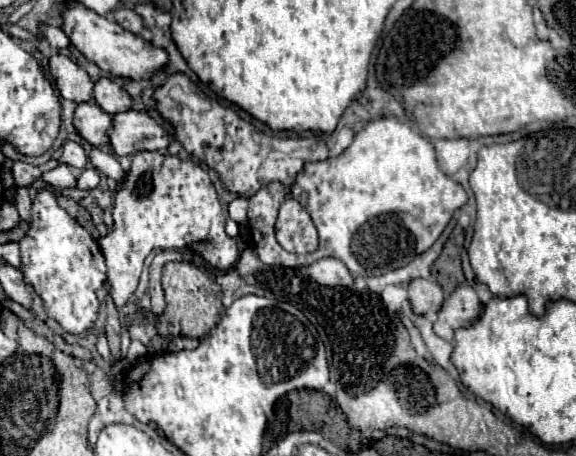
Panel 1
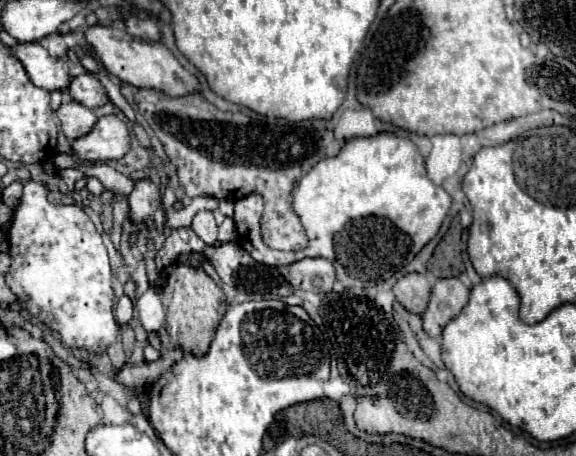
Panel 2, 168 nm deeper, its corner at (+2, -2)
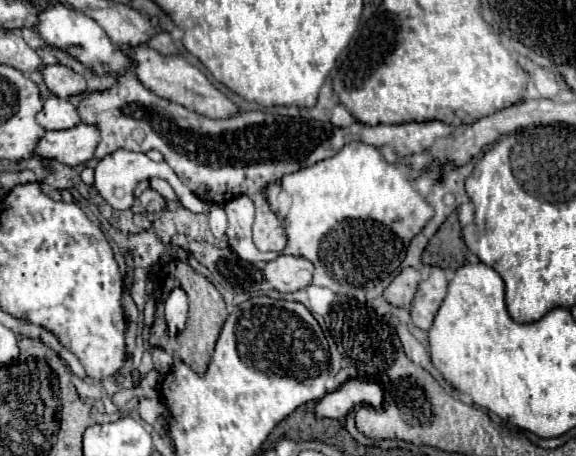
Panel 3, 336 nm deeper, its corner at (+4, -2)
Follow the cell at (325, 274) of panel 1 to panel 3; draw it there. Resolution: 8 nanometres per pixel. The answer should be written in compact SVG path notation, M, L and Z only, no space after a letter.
M278 255L274 261L266 263L264 277L276 291L294 293L312 283L314 265L312 261L306 261L306 257Z

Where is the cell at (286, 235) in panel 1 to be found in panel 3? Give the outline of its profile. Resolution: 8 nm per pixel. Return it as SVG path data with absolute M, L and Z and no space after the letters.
M124 73L118 81L102 93L86 93L78 105L80 119L84 123L98 125L102 141L96 149L96 157L116 151L118 147L128 151L146 153L156 149L164 155L164 161L174 169L180 181L206 203L228 203L234 195L248 195L256 205L254 243L260 251L282 253L286 247L286 229L282 219L270 209L264 189L278 183L286 173L310 167L322 159L334 157L350 141L364 141L374 147L390 145L400 157L420 153L432 145L436 137L446 137L454 127L440 121L406 123L406 125L362 125L356 123L346 129L338 129L322 121L306 121L302 117L282 117L262 111L236 113L226 119L210 119L196 111L184 109L178 103L160 99L146 89L134 73Z

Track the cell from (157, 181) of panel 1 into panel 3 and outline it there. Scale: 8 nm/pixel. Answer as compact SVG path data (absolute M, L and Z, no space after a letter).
M146 189L144 193L140 195L140 203L144 207L150 208L152 212L160 213L165 207L165 199L154 191L154 189Z

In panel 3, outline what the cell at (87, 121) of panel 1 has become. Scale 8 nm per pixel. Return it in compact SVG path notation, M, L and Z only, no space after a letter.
M52 95L46 99L44 109L38 113L36 121L46 131L62 131L62 129L72 129L74 125L78 125L80 117L76 107L68 99L58 99L56 95Z

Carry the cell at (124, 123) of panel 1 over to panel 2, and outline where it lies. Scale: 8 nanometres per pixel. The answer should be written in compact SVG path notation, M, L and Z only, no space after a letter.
M100 117L90 133L72 141L72 151L80 161L110 161L122 159L130 149L130 135L126 125L116 117Z

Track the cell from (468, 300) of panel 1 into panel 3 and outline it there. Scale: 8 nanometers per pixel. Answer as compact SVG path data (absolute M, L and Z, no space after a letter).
M440 267L430 269L430 277L418 285L414 303L412 303L412 321L416 327L428 331L434 323L434 317L448 293L448 279Z

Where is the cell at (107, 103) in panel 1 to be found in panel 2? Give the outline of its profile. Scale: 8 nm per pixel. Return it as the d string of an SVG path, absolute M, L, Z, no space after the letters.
M82 73L82 75L72 77L72 81L70 81L70 85L68 85L68 95L70 95L74 101L84 103L84 105L90 107L90 109L108 103L106 89L104 89L102 83L98 81L98 77L92 75L92 73Z

